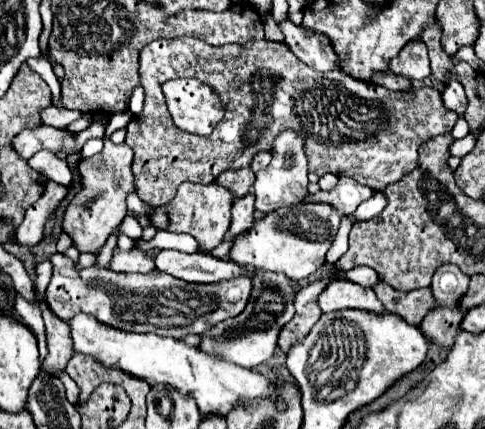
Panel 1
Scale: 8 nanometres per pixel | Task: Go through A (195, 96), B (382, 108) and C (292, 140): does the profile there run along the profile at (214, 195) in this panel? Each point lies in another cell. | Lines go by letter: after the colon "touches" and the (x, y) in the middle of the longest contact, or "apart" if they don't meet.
A: apart
B: touches (180, 185)
C: apart

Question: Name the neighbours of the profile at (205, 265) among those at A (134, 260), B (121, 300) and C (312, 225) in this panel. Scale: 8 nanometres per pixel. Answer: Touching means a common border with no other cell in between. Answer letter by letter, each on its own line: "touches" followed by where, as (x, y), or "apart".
A: touches (153, 258)
B: touches (201, 283)
C: touches (239, 264)

